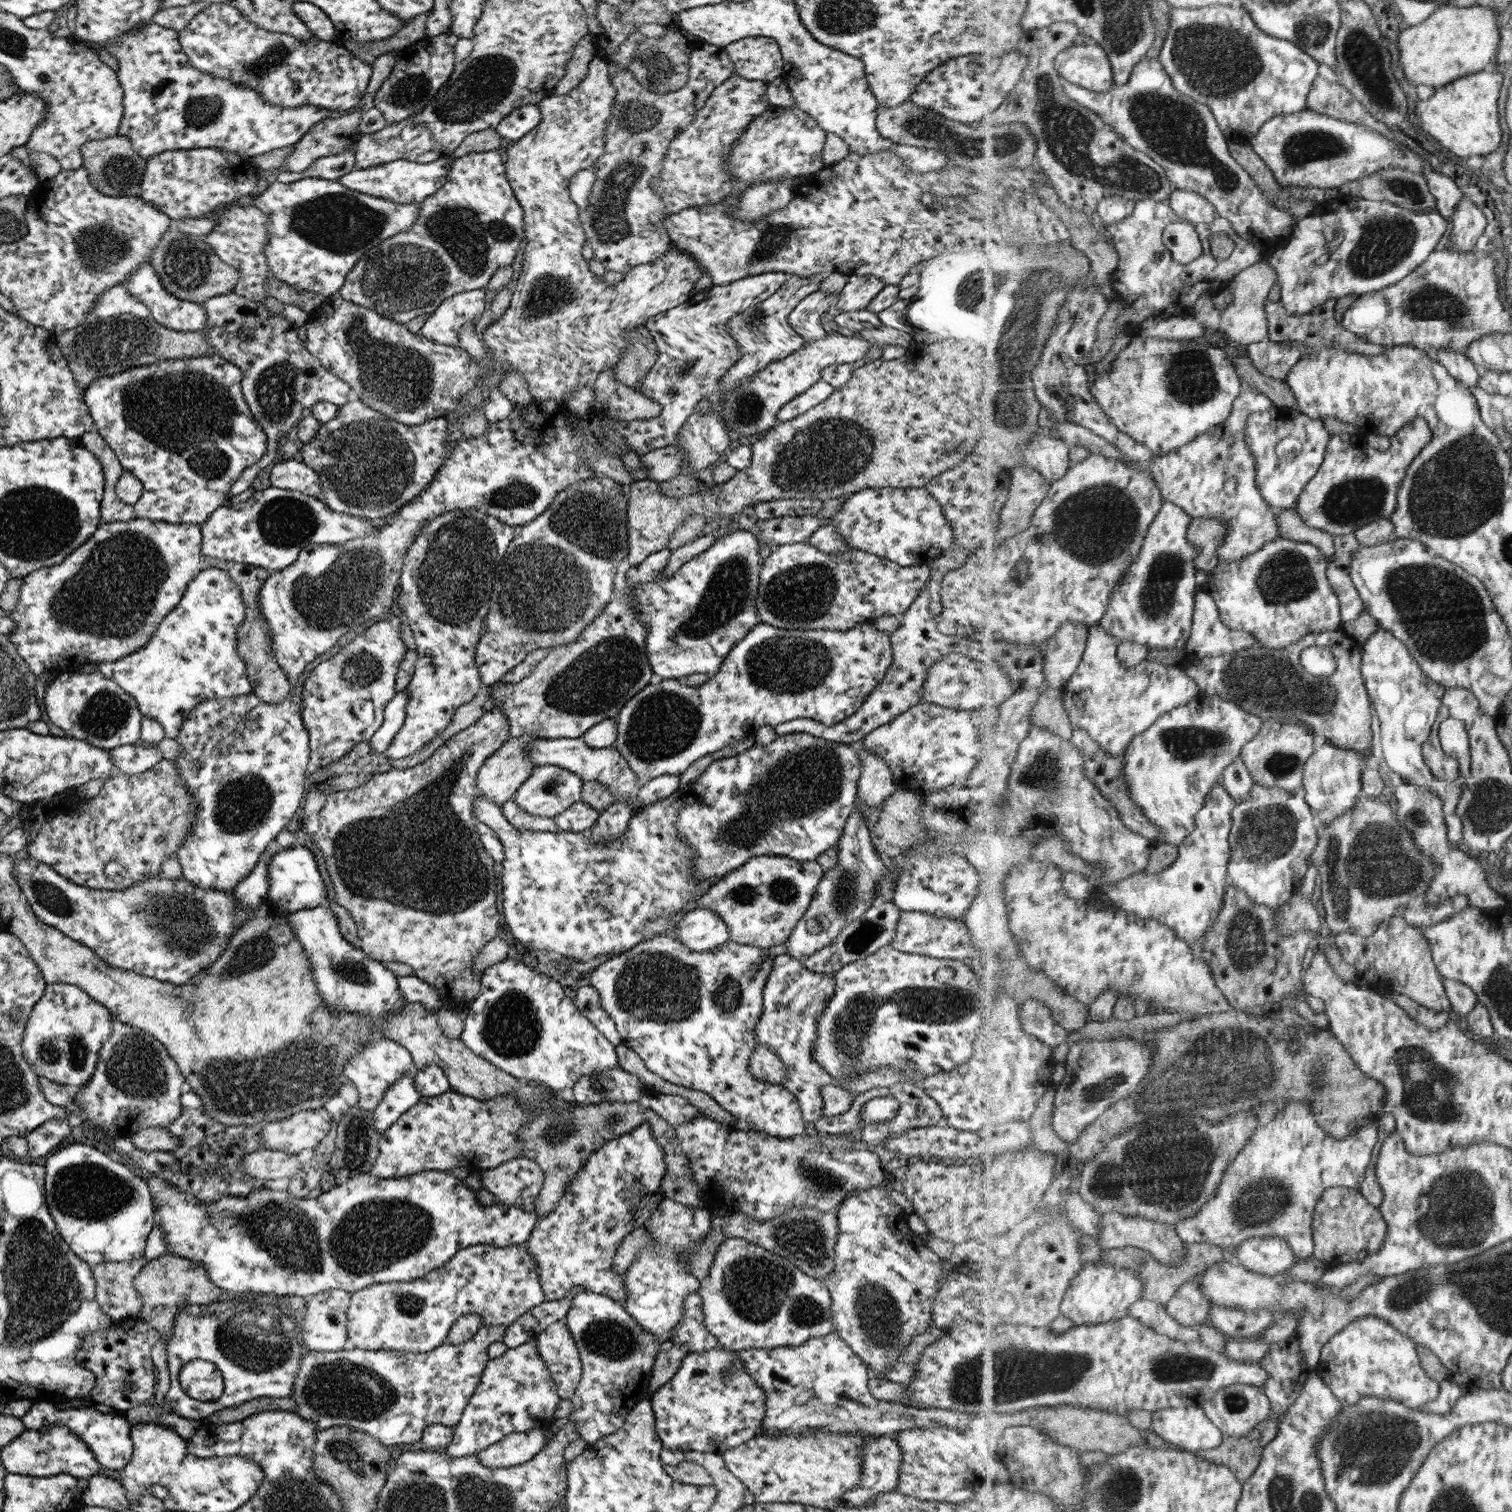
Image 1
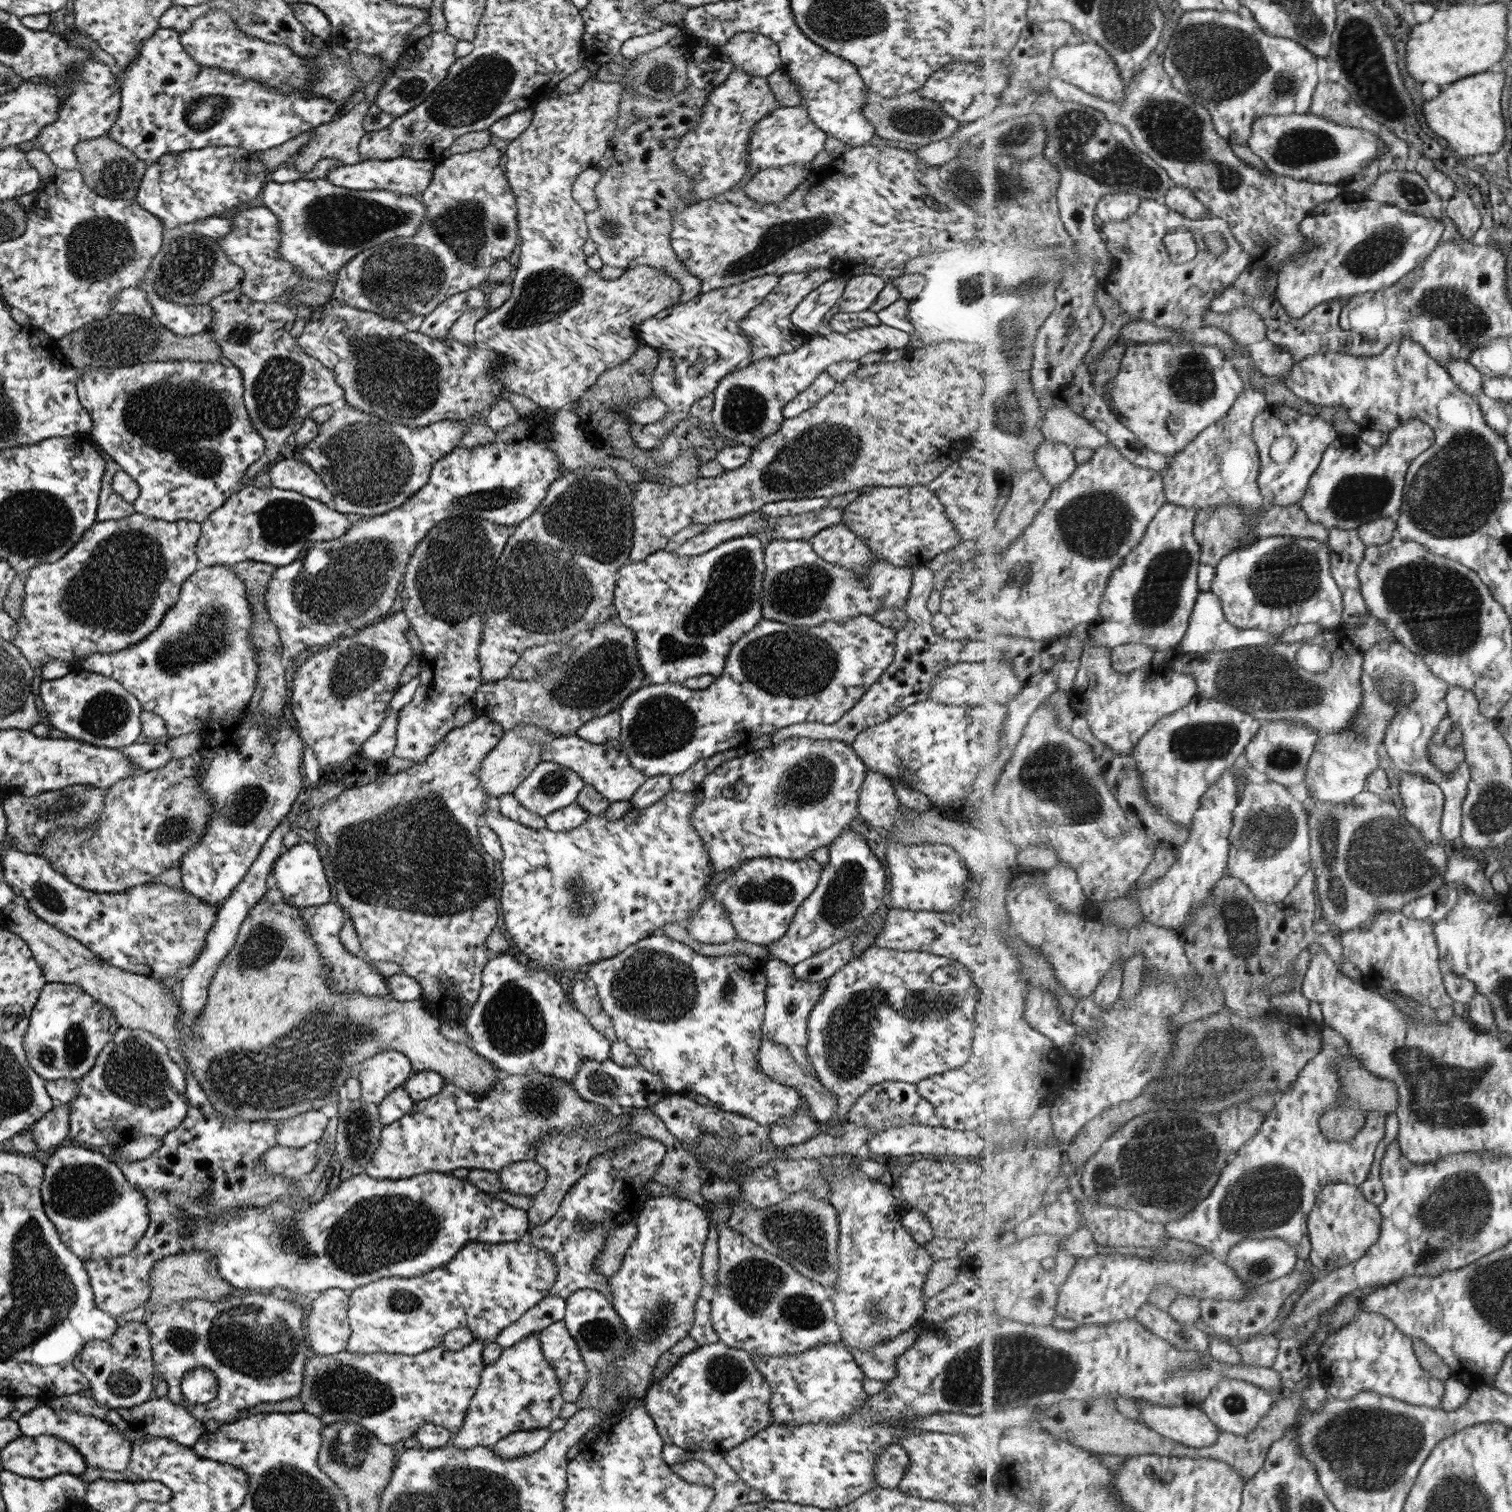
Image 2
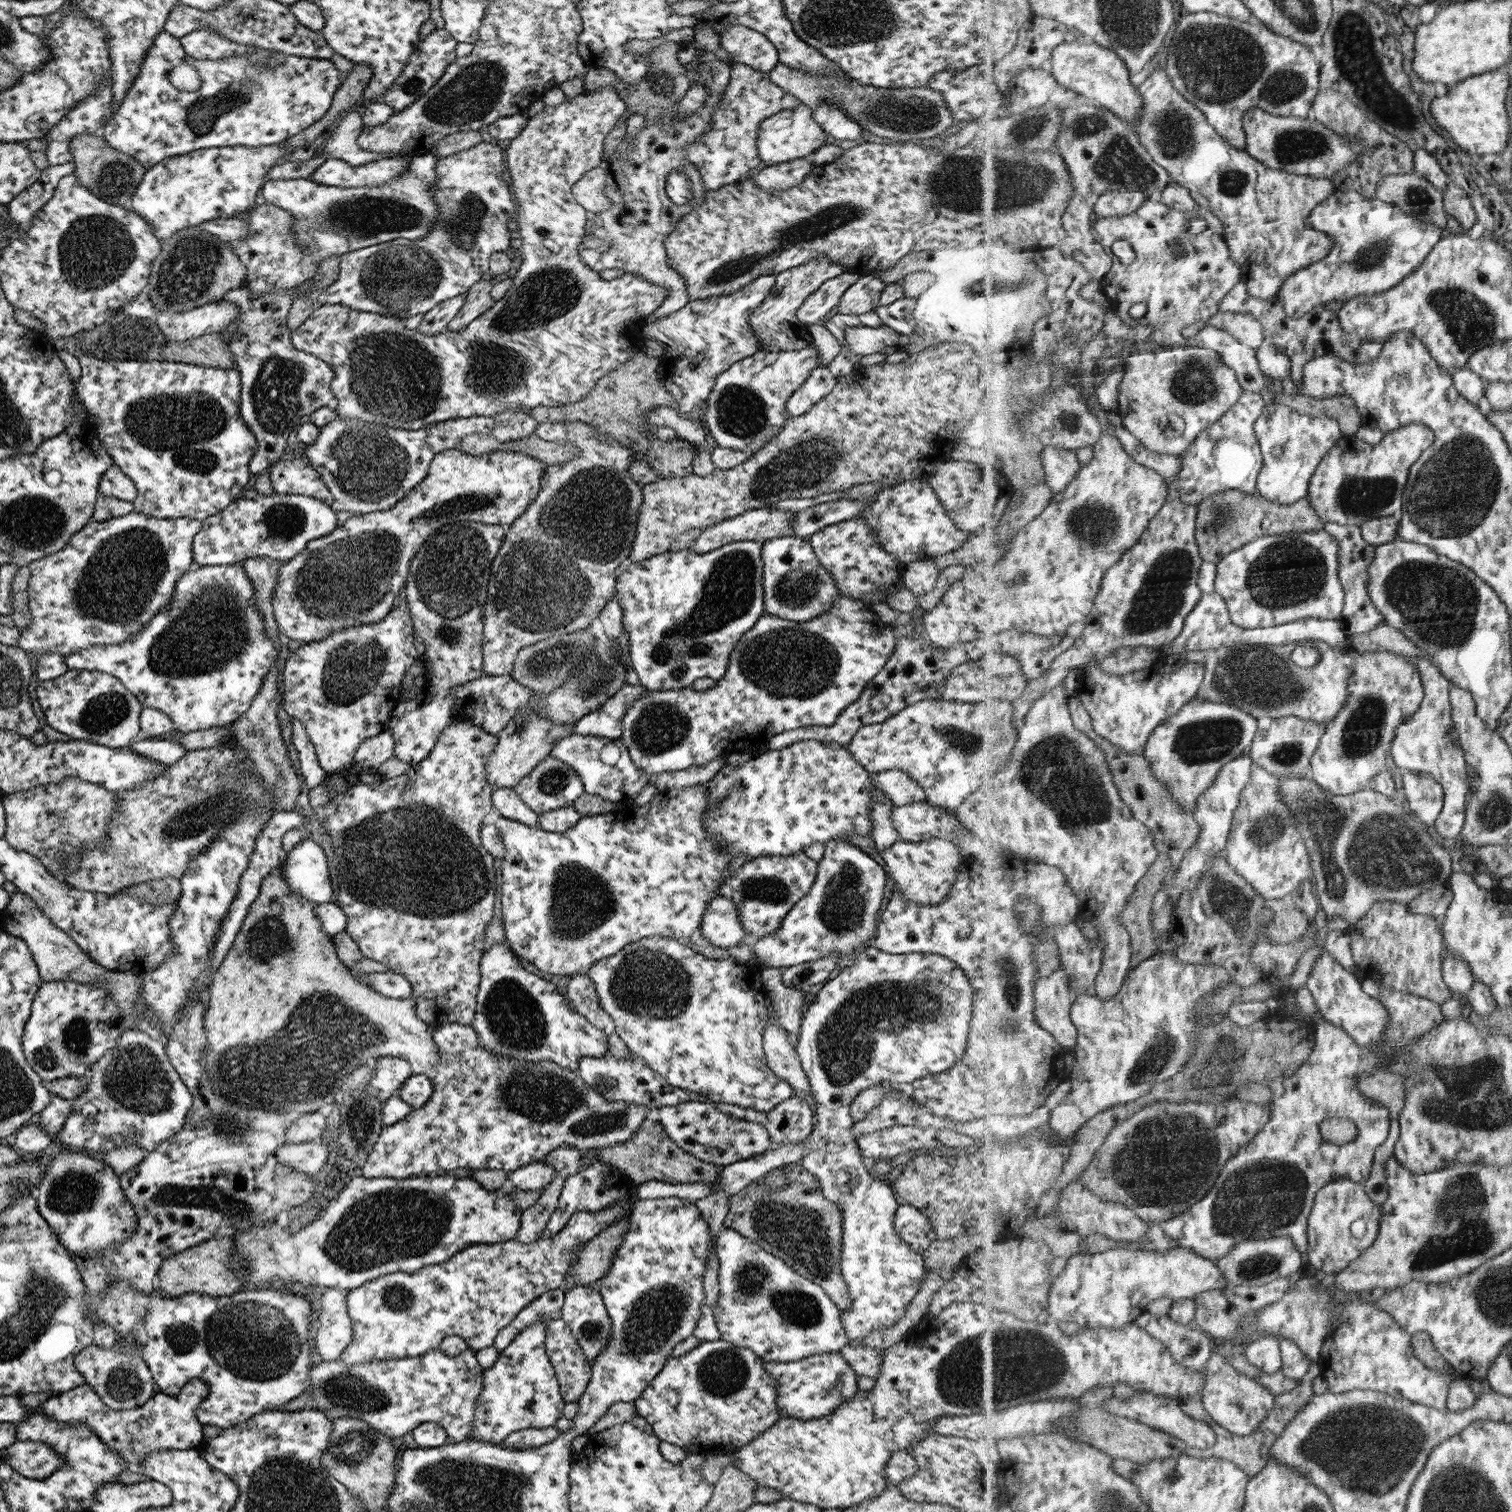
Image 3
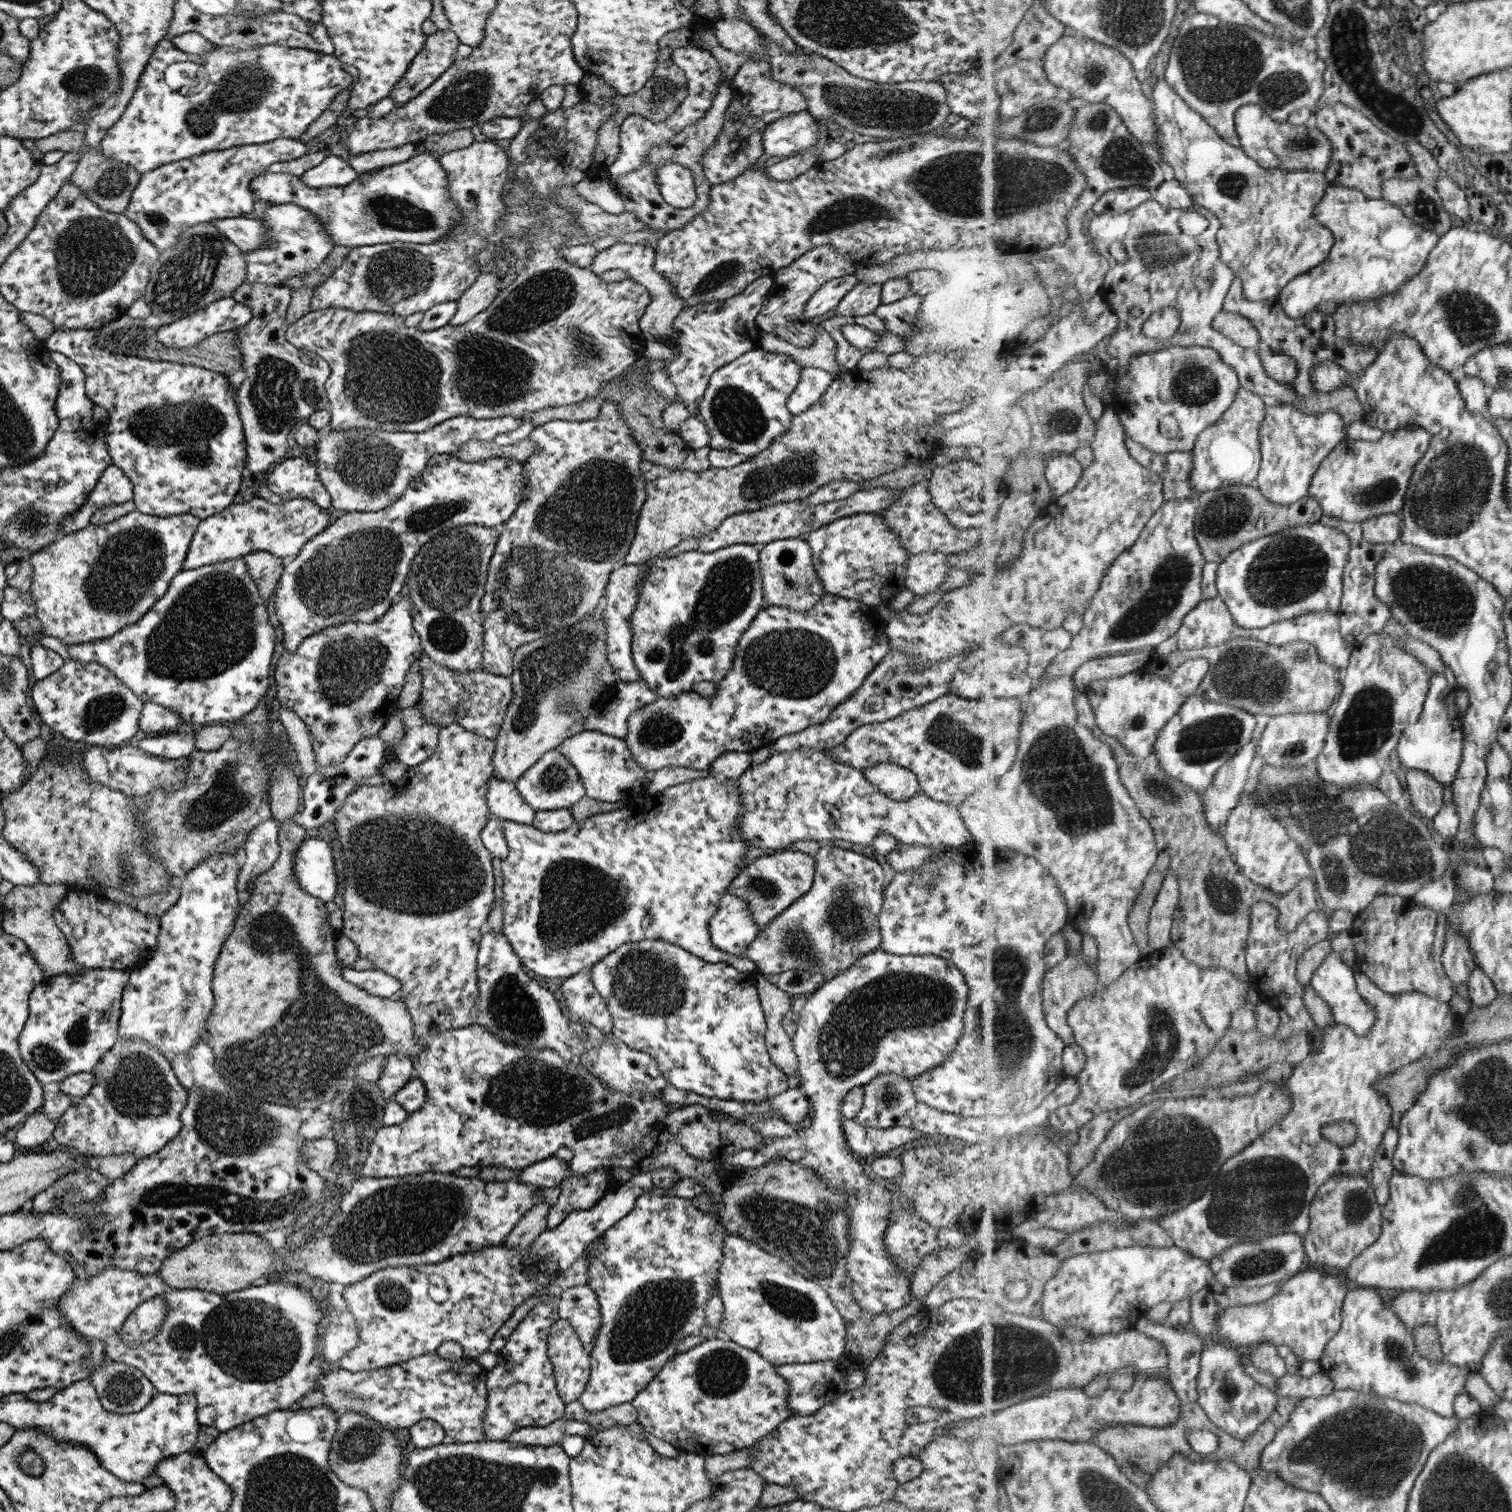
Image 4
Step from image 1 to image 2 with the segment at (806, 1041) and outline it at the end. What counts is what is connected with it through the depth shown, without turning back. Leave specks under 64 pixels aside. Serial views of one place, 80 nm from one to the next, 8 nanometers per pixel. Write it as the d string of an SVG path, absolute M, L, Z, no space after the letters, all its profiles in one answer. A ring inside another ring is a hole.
M774 958L764 962L764 977L766 980L764 986L764 1016L761 1024L763 1038L787 1047L792 1059L801 1068L804 1068L810 1077L816 1078L804 1051L806 1022L809 1018L809 1011L812 1010L825 990L826 980L816 980L815 982L796 980L792 976L792 965Z

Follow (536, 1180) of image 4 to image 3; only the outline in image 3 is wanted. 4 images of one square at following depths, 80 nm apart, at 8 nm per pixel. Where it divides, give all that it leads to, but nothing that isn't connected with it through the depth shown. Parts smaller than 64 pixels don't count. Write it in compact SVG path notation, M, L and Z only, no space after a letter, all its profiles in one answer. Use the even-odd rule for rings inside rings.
M539 1160L509 1171L506 1184L513 1190L541 1190L551 1184L554 1176L554 1168L547 1161Z

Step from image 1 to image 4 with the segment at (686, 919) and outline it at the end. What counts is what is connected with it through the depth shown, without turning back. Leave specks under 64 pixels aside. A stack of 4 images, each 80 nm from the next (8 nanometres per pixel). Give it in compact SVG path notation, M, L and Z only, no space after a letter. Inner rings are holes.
M721 895L715 914L708 920L710 943L729 955L739 957L759 933L749 905L738 896Z

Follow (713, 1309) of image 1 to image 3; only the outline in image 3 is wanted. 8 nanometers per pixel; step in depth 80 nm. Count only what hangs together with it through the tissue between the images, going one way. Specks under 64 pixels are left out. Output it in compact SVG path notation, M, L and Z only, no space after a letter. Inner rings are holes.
M722 1229L717 1235L715 1241L715 1255L717 1255L717 1261L719 1262L719 1267L717 1271L718 1280L718 1296L716 1305L711 1308L712 1315L714 1316L714 1321L716 1327L718 1328L720 1339L732 1344L737 1348L749 1349L754 1352L756 1356L763 1362L793 1362L795 1360L807 1359L809 1356L814 1354L825 1354L826 1352L838 1352L845 1345L849 1344L849 1340L845 1334L841 1319L840 1312L838 1308L831 1302L829 1297L823 1293L817 1284L803 1278L795 1269L787 1266L779 1258L764 1252L755 1242L749 1241L747 1238L739 1235L736 1231L730 1229Z

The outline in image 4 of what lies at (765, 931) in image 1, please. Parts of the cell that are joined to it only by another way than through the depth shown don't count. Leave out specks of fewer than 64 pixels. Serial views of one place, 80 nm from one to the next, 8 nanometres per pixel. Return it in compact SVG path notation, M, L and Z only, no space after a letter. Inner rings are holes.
M779 851L763 855L751 861L738 871L726 892L738 896L749 905L752 919L757 928L766 927L779 913L794 900L805 894L811 887L814 876L814 860L808 854L793 851Z

